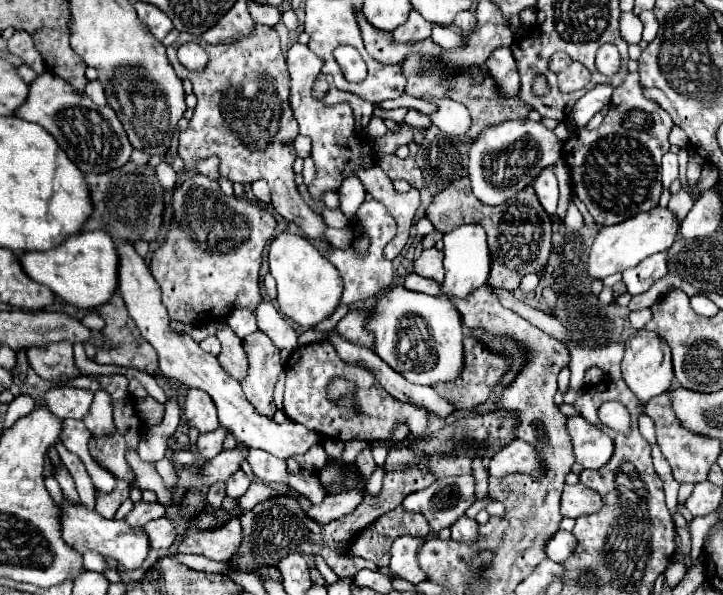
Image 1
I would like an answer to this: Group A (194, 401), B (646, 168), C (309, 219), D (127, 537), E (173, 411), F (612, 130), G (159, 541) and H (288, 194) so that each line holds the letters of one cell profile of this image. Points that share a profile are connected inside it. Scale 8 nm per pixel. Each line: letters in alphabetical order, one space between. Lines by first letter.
A
B F
C H
D
E
G

